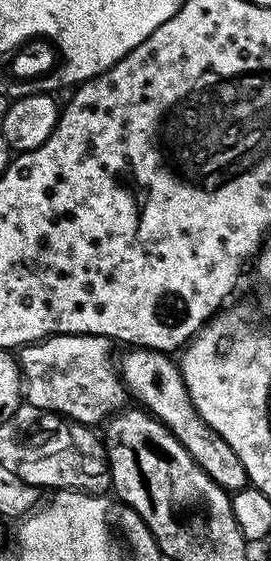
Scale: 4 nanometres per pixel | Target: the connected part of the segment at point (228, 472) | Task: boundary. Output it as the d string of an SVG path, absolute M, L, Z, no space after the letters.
M132 347L127 350L124 358L119 358L118 368L120 380L124 382L127 396L132 397L133 402L139 403L147 412L151 413L156 420L162 422L173 435L190 451L194 463L218 483L218 487L229 491L243 489L249 484L246 475L246 467L242 467L242 459L234 452L234 447L214 431L196 413L192 406L192 400L188 398L188 392L184 390L184 381L180 378L180 366L175 360L172 361L163 349L146 349L143 347Z

